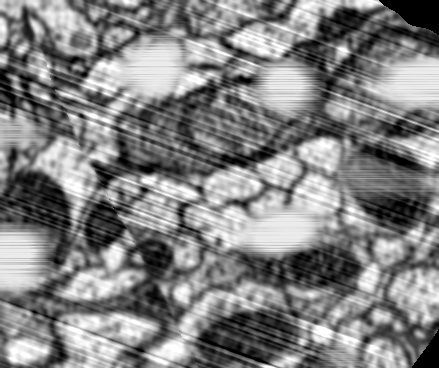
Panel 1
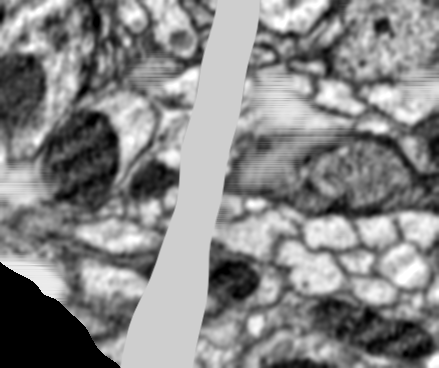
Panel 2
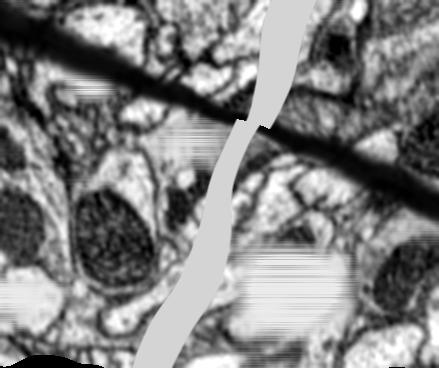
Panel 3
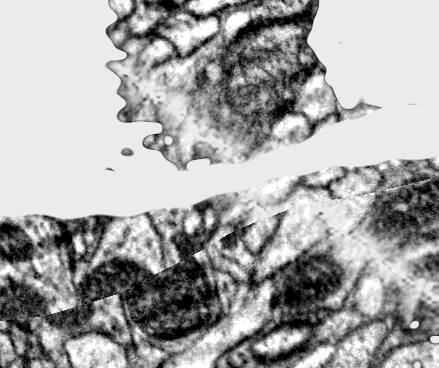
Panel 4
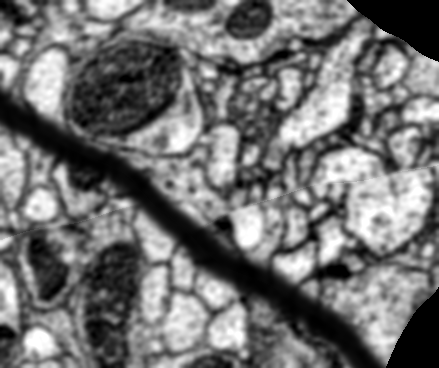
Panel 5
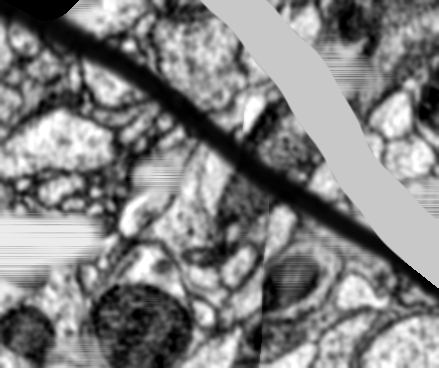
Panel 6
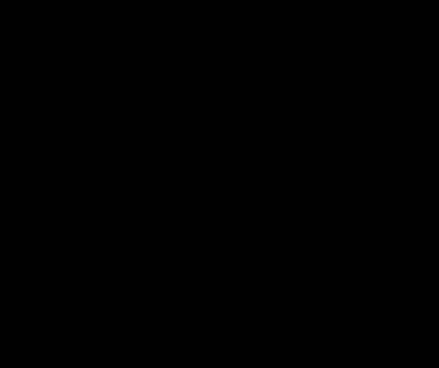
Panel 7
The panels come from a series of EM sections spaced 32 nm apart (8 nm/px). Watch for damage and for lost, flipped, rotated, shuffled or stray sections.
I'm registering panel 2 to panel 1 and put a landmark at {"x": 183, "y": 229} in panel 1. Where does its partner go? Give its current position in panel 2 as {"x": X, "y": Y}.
{"x": 276, "y": 263}

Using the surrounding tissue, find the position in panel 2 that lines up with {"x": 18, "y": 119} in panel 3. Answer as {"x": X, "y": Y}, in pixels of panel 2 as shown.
{"x": 84, "y": 17}

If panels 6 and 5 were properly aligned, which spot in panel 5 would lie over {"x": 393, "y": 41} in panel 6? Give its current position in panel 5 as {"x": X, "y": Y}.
{"x": 289, "y": 349}

